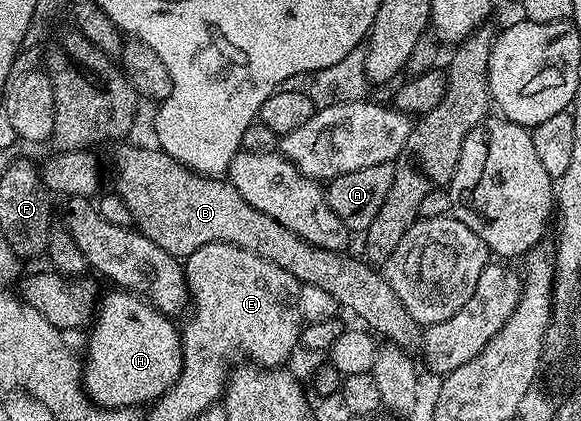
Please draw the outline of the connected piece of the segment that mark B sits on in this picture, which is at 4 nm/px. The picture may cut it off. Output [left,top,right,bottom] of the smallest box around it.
[114,147,421,349]

